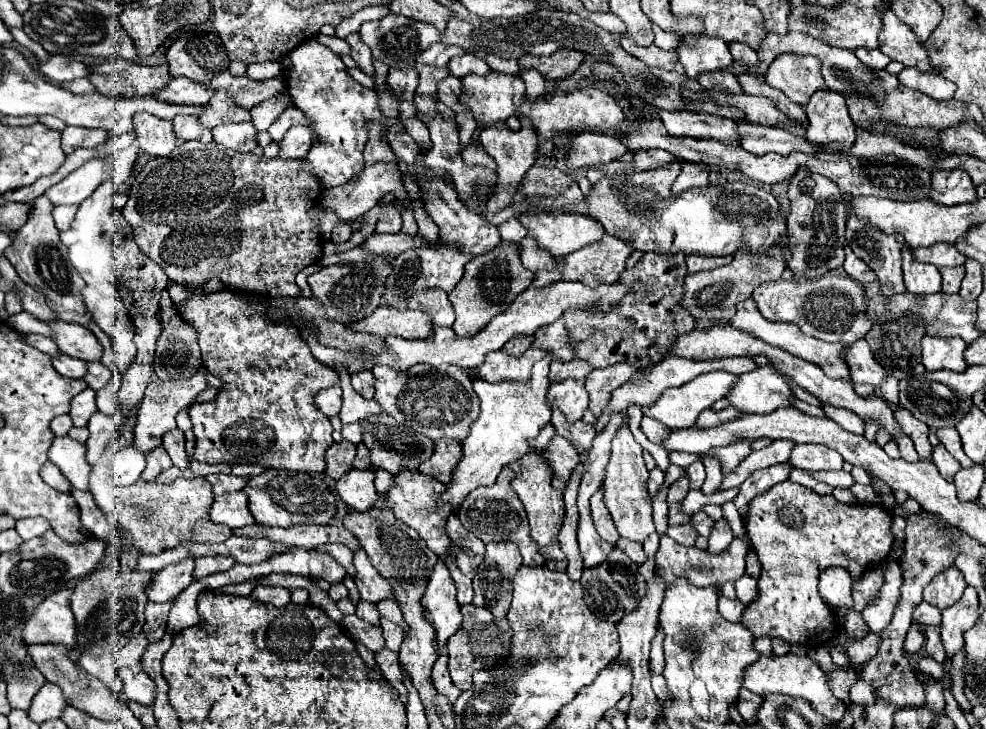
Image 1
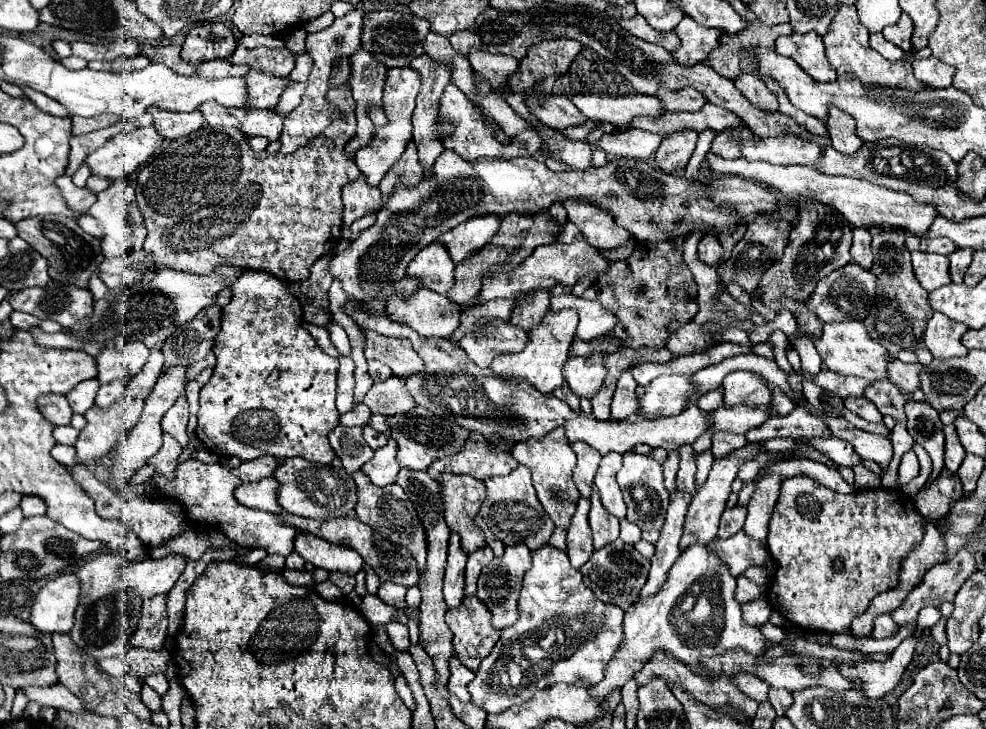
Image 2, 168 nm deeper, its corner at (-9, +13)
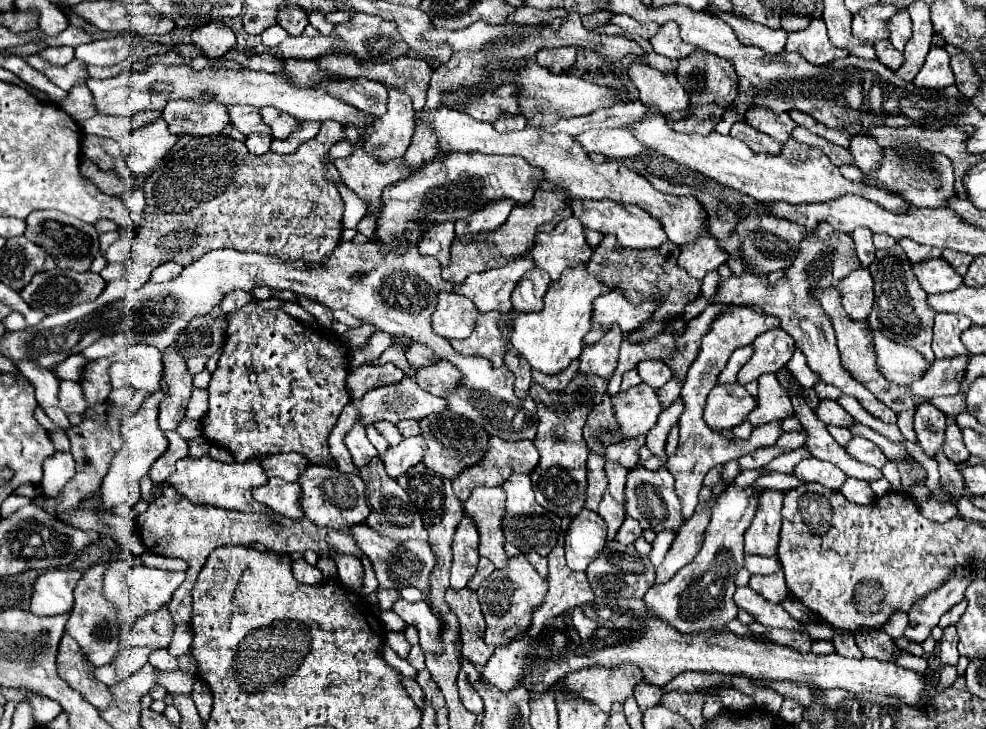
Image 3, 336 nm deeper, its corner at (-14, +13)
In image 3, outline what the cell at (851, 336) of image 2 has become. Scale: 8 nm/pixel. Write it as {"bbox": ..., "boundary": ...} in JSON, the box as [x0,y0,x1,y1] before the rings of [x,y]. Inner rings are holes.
{"bbox":[874,332,930,388],"boundary":[[[874,332],[874,348],[878,354],[880,372],[898,386],[908,388],[914,380],[922,378],[926,368],[930,368],[930,362],[918,350],[896,344],[880,332]]]}

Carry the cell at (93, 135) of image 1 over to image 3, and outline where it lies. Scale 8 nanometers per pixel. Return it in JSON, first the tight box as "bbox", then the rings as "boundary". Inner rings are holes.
{"bbox":[82,114,132,140],"boundary":[[[96,114],[88,120],[84,120],[82,124],[82,132],[84,134],[96,134],[96,136],[106,136],[112,140],[120,140],[122,136],[132,132],[130,120],[126,116],[102,116]]]}

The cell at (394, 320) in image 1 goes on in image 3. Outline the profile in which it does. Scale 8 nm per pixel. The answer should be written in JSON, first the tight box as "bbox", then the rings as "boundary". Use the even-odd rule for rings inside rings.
{"bbox":[432,292,478,340],"boundary":[[[440,292],[438,308],[432,316],[432,328],[438,336],[446,340],[462,340],[474,332],[478,310],[472,300],[460,296],[456,292]]]}

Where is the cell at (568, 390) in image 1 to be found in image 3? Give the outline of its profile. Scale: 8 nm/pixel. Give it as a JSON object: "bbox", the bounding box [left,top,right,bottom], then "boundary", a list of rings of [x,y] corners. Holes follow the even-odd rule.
{"bbox":[580,326,624,380],"boundary":[[[612,326],[600,342],[586,346],[580,356],[580,372],[582,374],[598,374],[598,376],[610,380],[610,376],[616,370],[622,338],[624,338],[622,330],[618,326]]]}

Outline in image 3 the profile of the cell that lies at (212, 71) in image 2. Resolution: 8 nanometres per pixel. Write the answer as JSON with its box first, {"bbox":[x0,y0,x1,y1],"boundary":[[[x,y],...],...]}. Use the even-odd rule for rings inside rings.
{"bbox":[224,52,284,72],"boundary":[[[228,52],[224,58],[242,64],[248,70],[280,72],[284,68],[284,60],[278,60],[278,56],[270,56],[270,52],[264,52],[264,54],[258,54],[258,56],[242,56],[242,54],[236,54],[236,52]]]}

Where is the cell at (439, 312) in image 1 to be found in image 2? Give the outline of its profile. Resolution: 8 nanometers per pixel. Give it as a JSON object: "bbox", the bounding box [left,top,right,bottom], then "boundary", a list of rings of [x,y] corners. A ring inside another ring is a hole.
{"bbox":[407,240,455,296],"boundary":[[[439,240],[423,248],[407,268],[407,274],[421,280],[421,286],[443,296],[453,288],[453,272],[455,264],[449,260],[449,254]]]}

